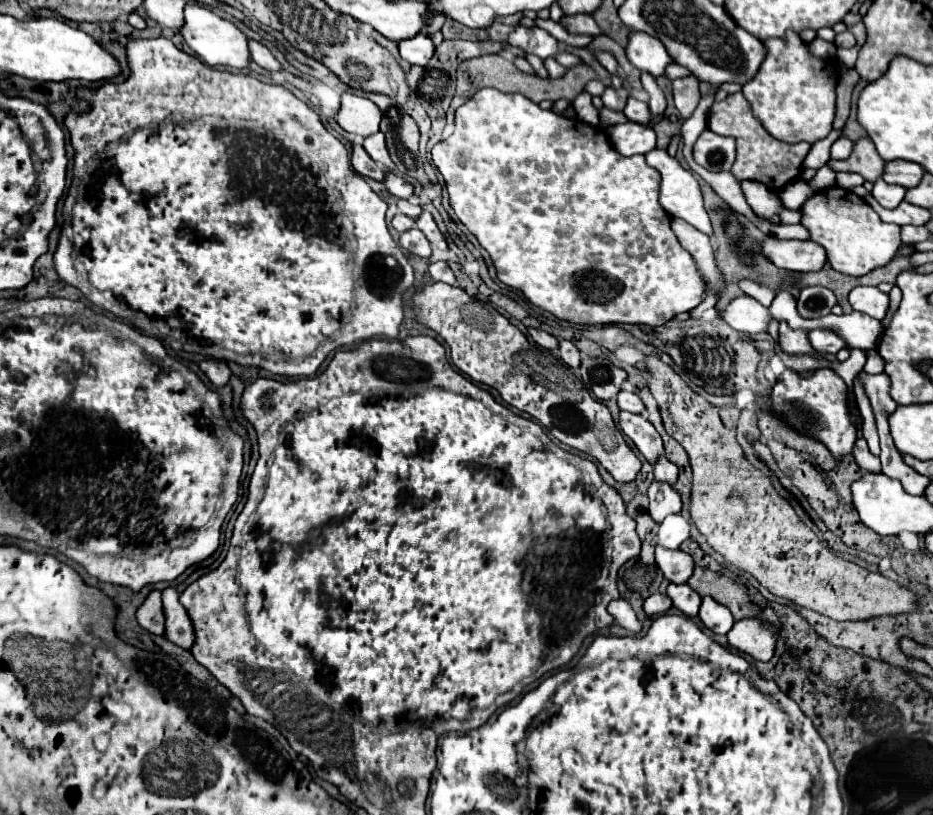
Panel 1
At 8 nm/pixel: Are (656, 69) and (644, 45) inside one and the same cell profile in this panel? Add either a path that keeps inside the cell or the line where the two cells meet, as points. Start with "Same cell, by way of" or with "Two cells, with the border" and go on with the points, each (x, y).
Same cell, by way of (646, 58)

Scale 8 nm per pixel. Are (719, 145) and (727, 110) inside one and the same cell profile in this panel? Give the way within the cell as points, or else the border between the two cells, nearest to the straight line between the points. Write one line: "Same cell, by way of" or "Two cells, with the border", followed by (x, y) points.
Two cells, with the border (707, 128), (715, 132), (715, 134), (735, 138), (737, 155), (734, 166), (731, 168), (731, 171)

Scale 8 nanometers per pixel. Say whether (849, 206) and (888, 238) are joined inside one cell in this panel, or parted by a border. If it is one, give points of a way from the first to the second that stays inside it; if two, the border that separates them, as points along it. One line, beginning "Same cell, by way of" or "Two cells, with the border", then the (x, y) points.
Same cell, by way of (881, 235)

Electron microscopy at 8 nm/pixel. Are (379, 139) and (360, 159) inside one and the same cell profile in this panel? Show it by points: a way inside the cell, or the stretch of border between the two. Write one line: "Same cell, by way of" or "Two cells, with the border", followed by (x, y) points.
Two cells, with the border (360, 141), (363, 145), (363, 148), (367, 151), (367, 154), (369, 154), (369, 156), (375, 162), (378, 162), (382, 167), (384, 167), (386, 171)

